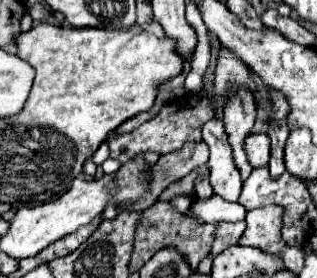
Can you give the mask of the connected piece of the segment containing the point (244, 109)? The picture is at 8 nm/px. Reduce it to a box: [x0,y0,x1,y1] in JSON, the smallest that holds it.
[222,90,256,180]

